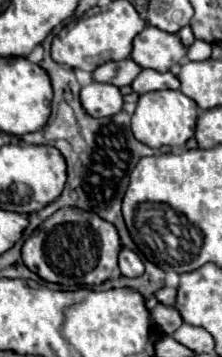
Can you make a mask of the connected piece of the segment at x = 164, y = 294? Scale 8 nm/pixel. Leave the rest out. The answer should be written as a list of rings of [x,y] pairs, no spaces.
[[[162,287],[158,293],[156,293],[156,299],[168,307],[174,307],[176,305],[176,295],[178,291],[176,289],[170,289],[170,287]]]

